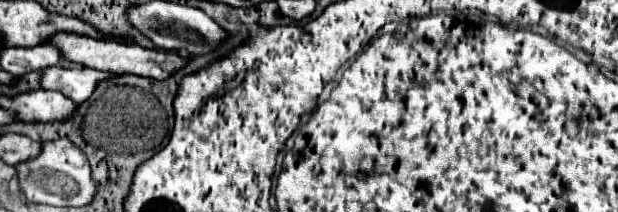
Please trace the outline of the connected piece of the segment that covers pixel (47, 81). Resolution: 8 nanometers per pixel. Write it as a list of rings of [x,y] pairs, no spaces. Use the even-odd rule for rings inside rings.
[[[48,66],[40,74],[40,86],[44,90],[58,90],[66,94],[72,102],[80,104],[84,102],[94,86],[104,80],[106,76],[112,76],[108,72],[92,70],[92,68],[62,68],[62,66]]]

